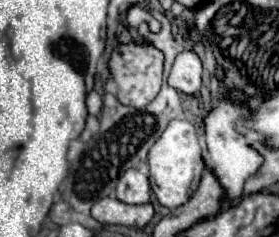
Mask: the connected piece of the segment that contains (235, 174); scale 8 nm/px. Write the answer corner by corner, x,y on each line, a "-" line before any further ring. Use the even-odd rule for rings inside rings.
217,68
215,76
219,78
219,108
211,110
205,118
205,138
207,138
207,168
213,170
221,182
221,186
227,190
229,198
237,198
241,196
243,190
243,182
255,174
255,170
259,170
259,166
263,164
263,158
259,156
259,152
255,152
251,146
245,144
245,136
241,136
235,128
237,122
245,120
249,116
247,108
243,106
243,102
229,102
225,100
225,88
221,84
223,80
223,70

